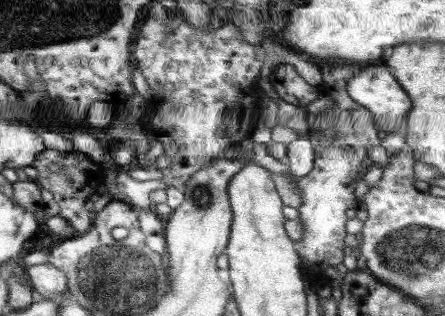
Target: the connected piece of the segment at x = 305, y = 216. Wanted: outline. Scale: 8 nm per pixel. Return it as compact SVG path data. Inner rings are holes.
M320 65L323 82L317 92L330 96L335 102L325 115L315 114L316 122L307 138L312 143L316 153L312 172L297 179L301 191L302 207L298 209L299 221L303 225L303 234L297 247L300 263L306 276L306 281L320 289L328 286L326 269L340 265L344 259L344 239L346 239L346 211L361 207L360 199L354 194L357 184L363 179L360 175L362 162L368 158L368 147L376 147L381 143L378 130L374 128L374 115L365 107L356 103L347 92L350 78L358 75L364 65ZM328 122L329 126L321 125Z

